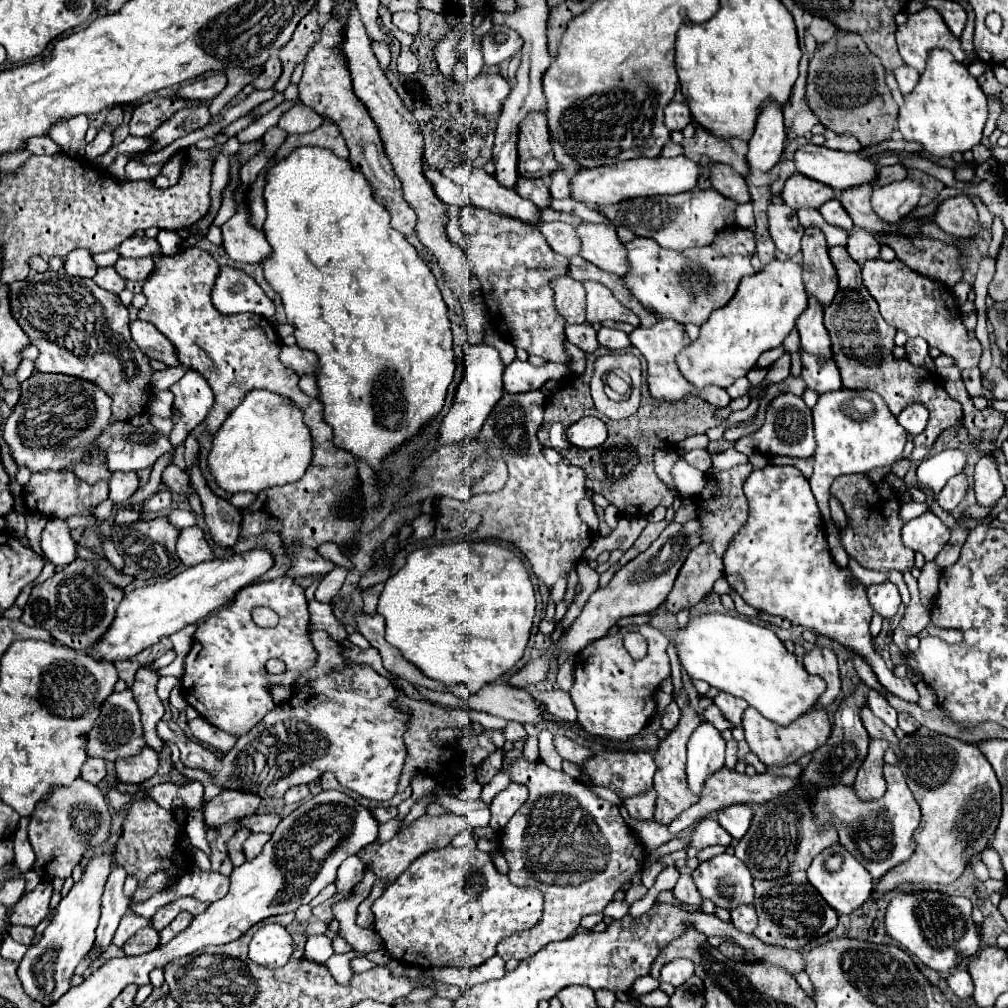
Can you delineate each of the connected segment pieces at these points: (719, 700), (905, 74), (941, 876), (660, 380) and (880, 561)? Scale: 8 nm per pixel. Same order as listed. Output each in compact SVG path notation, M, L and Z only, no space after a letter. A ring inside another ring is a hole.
M720 692L720 694L714 698L714 704L724 712L724 716L726 716L734 726L740 726L740 724L742 724L742 714L744 714L744 710L748 708L746 700L736 698L736 696L730 696L730 694L726 694L726 692Z
M902 66L902 68L898 68L898 72L894 72L894 78L896 78L896 82L900 84L900 92L902 94L908 94L908 92L912 92L912 88L916 86L916 82L918 82L918 72L914 72L914 68L910 68L910 66Z
M920 726L916 732L906 734L900 740L898 764L904 772L904 780L910 792L914 794L914 800L922 808L922 820L918 826L918 836L914 832L916 848L912 856L878 880L874 890L876 898L882 898L884 894L896 890L898 884L952 884L962 876L968 862L990 846L1000 818L1000 782L994 774L994 768L976 744L966 744L958 738L950 738Z
M658 320L658 322L656 322L654 326L650 326L650 328L642 328L642 326L640 326L640 328L634 328L628 338L630 338L630 342L644 354L644 358L646 358L646 362L648 362L648 388L650 388L650 394L652 394L654 398L672 402L672 400L684 398L686 394L694 394L694 396L700 396L702 400L706 400L708 404L718 406L718 408L726 408L726 406L732 402L732 398L728 396L728 392L726 392L724 388L706 386L706 388L698 390L698 388L694 388L692 384L688 384L686 378L680 374L680 370L678 370L674 358L676 358L676 354L678 354L682 348L686 348L686 346L690 344L690 338L688 338L688 334L684 332L684 326L682 326L682 324L678 324L678 322L674 322L674 320Z
M866 474L862 476L840 476L834 480L830 494L838 498L848 514L848 530L842 532L840 541L852 560L856 560L860 566L870 570L898 570L898 572L910 572L914 568L914 552L904 548L900 540L900 530L904 526L904 520L898 516L900 508L900 496L886 484L884 480L874 482Z

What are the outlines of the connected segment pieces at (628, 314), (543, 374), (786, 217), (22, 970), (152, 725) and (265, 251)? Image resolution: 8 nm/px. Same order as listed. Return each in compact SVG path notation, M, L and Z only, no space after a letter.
M584 282L584 288L586 288L586 300L588 300L588 308L586 308L588 324L604 322L604 320L620 320L632 326L640 326L638 316L626 306L622 306L604 284Z
M514 360L504 370L504 390L506 392L532 392L540 390L548 380L562 380L569 376L568 366L548 362L542 368L532 366L530 362Z
M770 204L770 236L778 248L778 252L786 258L800 256L800 240L804 228L798 222L796 212L786 204Z
M114 854L92 858L92 862L86 866L86 872L82 874L82 880L76 882L68 896L60 900L56 916L44 930L44 936L36 944L32 944L20 960L18 978L22 982L22 988L26 988L28 996L40 1000L40 1004L50 1006L70 990L70 978L74 976L74 968L90 952L94 944L94 930L100 920L100 898L114 864Z
M140 668L132 686L132 694L142 714L144 740L150 748L154 748L154 752L160 752L164 742L156 736L156 724L164 716L164 706L156 696L156 682L158 682L158 674L154 670Z
M240 204L238 212L222 226L222 246L234 262L262 264L270 256L270 244L262 230L248 224L248 206Z

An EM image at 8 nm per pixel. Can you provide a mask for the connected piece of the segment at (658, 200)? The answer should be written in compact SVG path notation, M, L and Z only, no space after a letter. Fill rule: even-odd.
M714 188L710 190L690 190L682 194L670 194L670 196L654 196L654 198L632 198L618 202L614 206L600 206L598 210L610 220L614 228L626 226L636 236L654 238L662 248L670 250L686 250L696 246L706 246L714 242L714 236L722 228L736 226L734 216L734 200L722 196Z

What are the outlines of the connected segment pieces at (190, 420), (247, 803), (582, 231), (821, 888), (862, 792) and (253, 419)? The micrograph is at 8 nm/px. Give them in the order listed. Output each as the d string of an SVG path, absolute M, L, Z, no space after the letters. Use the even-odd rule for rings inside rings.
M186 370L186 374L172 386L172 394L176 412L172 412L170 416L174 424L170 442L172 446L180 446L190 430L194 430L206 418L208 410L214 404L214 394L206 380L194 370Z
M224 790L203 808L204 820L210 826L222 826L230 818L255 814L262 799L259 795L240 790ZM246 796L246 798L242 798Z
M584 222L576 226L578 236L582 238L580 256L596 264L600 270L624 276L628 272L628 256L624 242L618 238L614 228L604 224Z
M834 844L826 850L822 850L810 864L810 868L806 870L808 874L808 880L810 884L822 894L822 898L838 912L838 914L850 914L852 910L860 908L872 894L874 890L874 880L870 876L870 872L840 844ZM834 856L840 856L840 866L836 866L836 870L832 870L828 866L828 860L834 858Z
M872 740L870 742L870 750L868 756L864 760L864 764L858 770L854 788L856 794L862 800L876 800L878 796L882 796L886 792L886 782L882 776L882 766L884 766L884 752L888 750L886 740Z
M252 390L216 432L208 454L208 468L222 490L230 494L260 494L268 488L300 480L310 458L312 438L302 422L302 412L288 398L268 390Z

